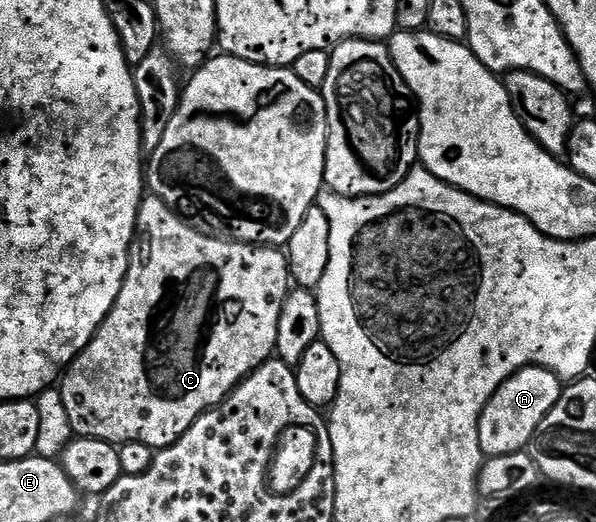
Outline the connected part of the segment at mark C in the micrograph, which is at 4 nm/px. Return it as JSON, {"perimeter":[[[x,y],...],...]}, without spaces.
{"perimeter":[[[144,197],[140,201],[136,236],[132,239],[132,254],[128,257],[128,271],[126,280],[122,284],[122,292],[118,292],[118,300],[114,300],[114,308],[110,308],[106,320],[100,325],[88,347],[81,354],[76,355],[72,365],[65,369],[58,386],[62,404],[66,408],[66,416],[70,416],[73,435],[110,442],[117,448],[123,446],[125,442],[141,442],[155,451],[164,450],[170,444],[177,442],[188,431],[190,424],[198,420],[198,416],[202,416],[219,402],[226,400],[243,378],[254,373],[263,362],[267,362],[275,355],[278,316],[282,316],[282,304],[286,300],[289,289],[288,256],[283,249],[274,246],[250,246],[247,242],[234,242],[211,234],[203,234],[202,231],[195,230],[190,223],[185,222],[161,198]]]}

